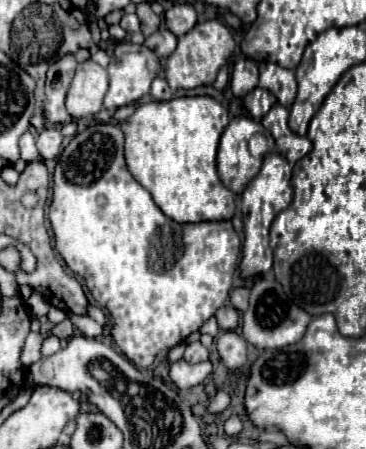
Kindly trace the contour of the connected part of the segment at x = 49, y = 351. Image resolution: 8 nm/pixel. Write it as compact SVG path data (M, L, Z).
M49 335L49 337L45 337L45 339L43 339L43 345L41 345L41 355L43 355L43 357L53 355L53 353L57 353L59 349L61 349L61 345L59 345L59 337Z

